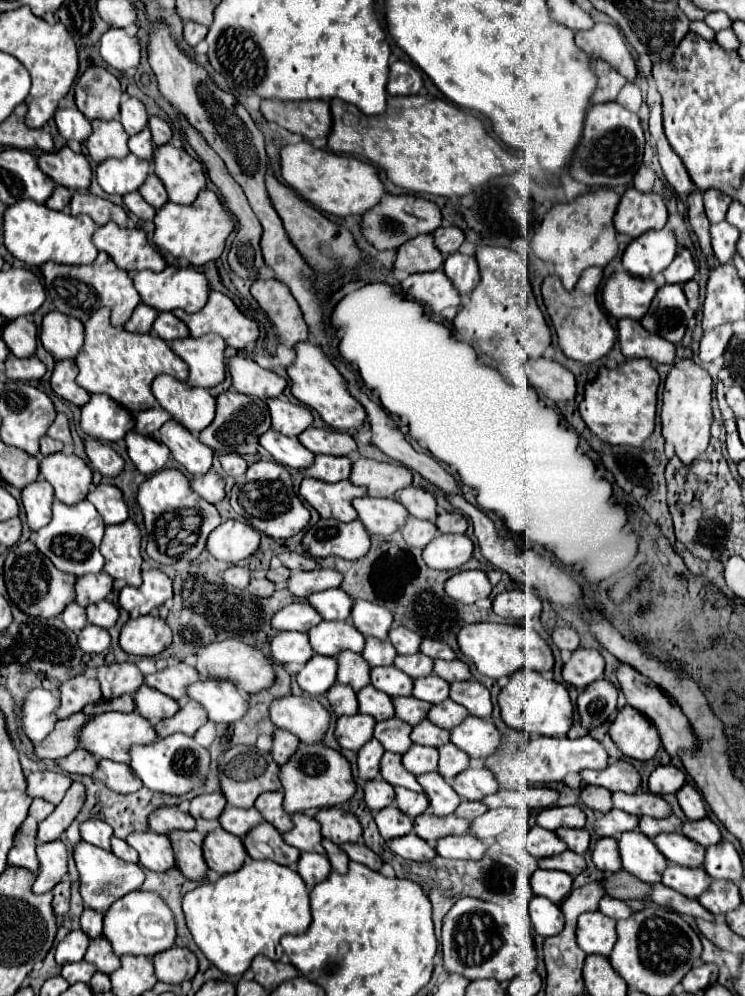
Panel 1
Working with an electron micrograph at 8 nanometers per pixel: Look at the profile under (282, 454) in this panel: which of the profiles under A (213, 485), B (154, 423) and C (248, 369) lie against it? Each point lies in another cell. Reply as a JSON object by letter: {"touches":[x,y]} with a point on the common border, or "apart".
{"A":"apart","B":"apart","C":"apart"}

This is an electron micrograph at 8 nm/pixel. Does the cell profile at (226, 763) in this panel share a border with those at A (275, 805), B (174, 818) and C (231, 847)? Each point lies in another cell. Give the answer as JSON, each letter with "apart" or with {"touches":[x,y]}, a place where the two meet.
{"A":{"touches":[265,791]},"B":"apart","C":"apart"}

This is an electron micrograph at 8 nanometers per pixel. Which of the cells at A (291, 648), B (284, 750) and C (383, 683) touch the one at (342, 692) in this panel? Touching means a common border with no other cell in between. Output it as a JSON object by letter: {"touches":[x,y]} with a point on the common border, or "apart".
{"A":"apart","B":"apart","C":"apart"}

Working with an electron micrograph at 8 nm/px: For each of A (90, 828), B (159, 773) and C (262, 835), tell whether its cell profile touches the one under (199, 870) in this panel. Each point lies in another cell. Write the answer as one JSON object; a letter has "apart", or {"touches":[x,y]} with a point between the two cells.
{"A":"apart","B":"apart","C":"apart"}

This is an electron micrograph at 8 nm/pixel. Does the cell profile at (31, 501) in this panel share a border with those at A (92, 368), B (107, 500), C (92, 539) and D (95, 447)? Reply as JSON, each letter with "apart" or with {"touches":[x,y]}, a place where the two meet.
{"A":"apart","B":"apart","C":{"touches":[50,518]},"D":"apart"}

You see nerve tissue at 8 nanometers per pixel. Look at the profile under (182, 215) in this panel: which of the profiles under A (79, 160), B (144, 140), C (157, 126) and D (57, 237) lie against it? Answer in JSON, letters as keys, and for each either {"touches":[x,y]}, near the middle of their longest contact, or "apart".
{"A":"apart","B":"apart","C":"apart","D":"apart"}

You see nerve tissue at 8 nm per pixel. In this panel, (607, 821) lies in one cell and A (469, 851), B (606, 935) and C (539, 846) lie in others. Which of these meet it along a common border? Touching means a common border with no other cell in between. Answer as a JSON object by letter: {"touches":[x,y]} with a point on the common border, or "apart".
{"A":"apart","B":"apart","C":"apart"}

